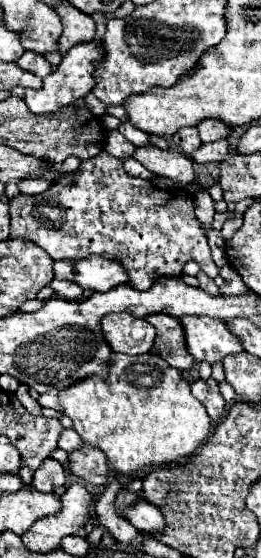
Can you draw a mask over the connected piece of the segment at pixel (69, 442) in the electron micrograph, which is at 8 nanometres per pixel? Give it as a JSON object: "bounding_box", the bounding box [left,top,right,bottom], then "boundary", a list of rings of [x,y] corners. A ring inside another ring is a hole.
{"bounding_box":[58,429,82,453],"boundary":[[[64,429],[62,431],[62,437],[58,439],[58,447],[60,449],[64,449],[66,453],[70,453],[70,451],[78,449],[80,445],[82,445],[82,439],[78,437],[78,433],[74,429]]]}

